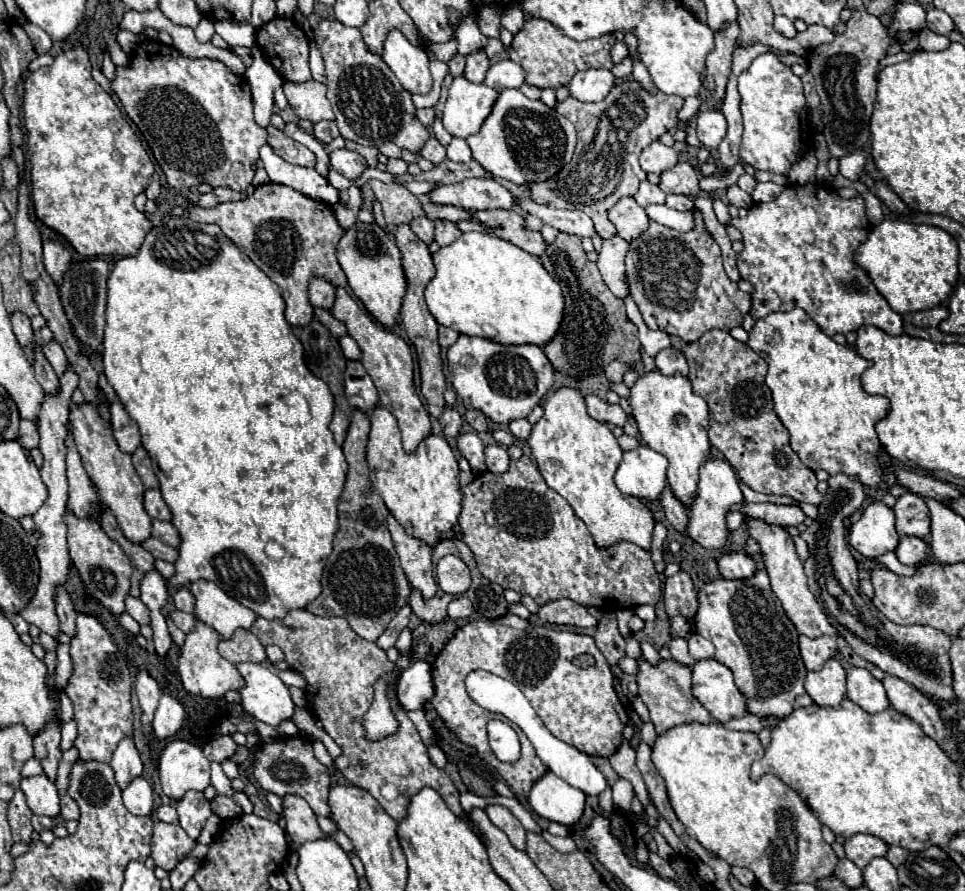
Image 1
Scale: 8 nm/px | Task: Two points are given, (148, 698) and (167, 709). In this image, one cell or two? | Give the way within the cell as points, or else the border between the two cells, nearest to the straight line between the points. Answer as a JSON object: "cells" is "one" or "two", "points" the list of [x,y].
{"cells":"two","points":[[152,730],[151,725],[153,722],[154,712],[156,711],[157,705],[159,704],[159,699],[161,698],[161,695],[164,692]]}

